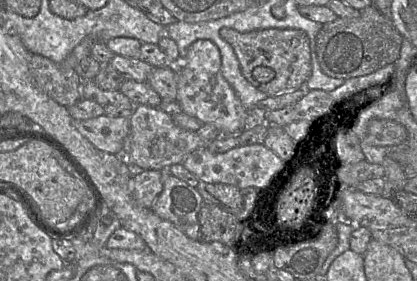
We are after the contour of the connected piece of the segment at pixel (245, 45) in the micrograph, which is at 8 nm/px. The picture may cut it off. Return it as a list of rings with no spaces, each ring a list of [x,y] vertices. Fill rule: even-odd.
[[[222,28],[220,37],[233,48],[244,78],[259,91],[268,96],[274,96],[304,88],[312,70],[309,39],[304,31],[299,29],[264,29],[240,33],[234,29]],[[257,66],[271,68],[275,72],[274,79],[268,83],[256,81],[252,76],[252,71]]]

